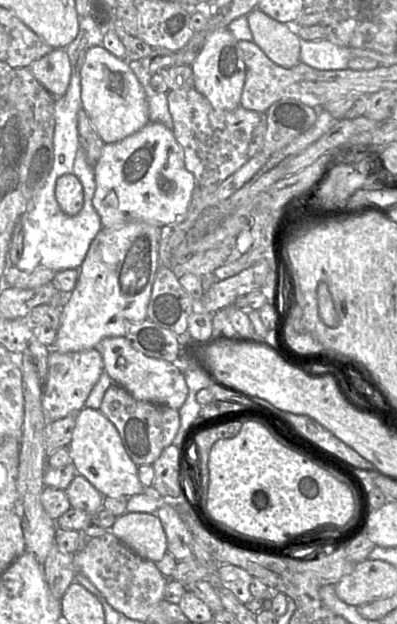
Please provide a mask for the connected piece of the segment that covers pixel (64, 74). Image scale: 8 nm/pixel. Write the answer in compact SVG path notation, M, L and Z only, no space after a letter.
M53 49L34 61L29 70L54 98L61 98L67 92L71 80L71 65L64 49Z

